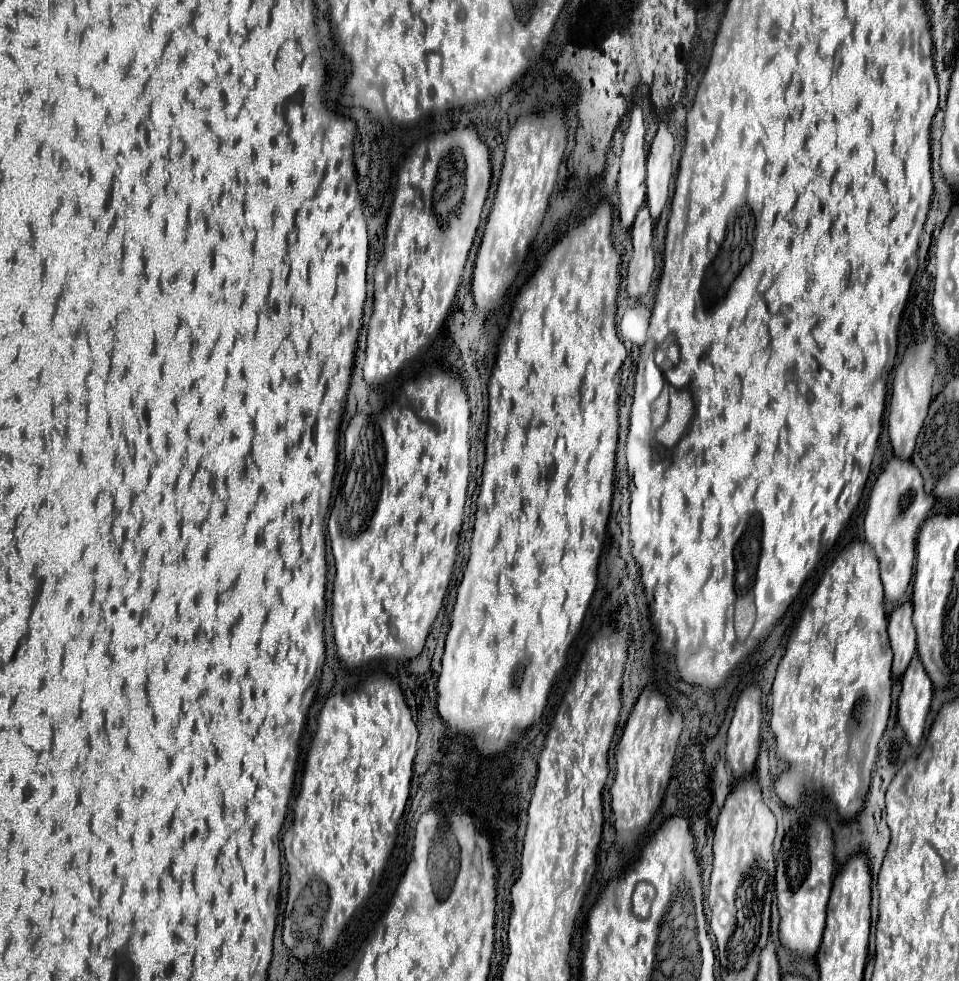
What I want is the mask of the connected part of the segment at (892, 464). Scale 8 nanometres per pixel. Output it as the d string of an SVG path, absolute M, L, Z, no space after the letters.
M893 457L887 463L871 489L865 513L865 541L873 547L881 563L881 581L887 601L899 601L909 587L915 561L915 537L933 503L935 497L925 493L919 469L911 461L899 457Z

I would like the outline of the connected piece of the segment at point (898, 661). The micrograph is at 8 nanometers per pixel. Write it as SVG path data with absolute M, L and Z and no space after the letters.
M903 601L899 607L895 607L889 615L889 641L893 649L893 675L901 677L915 655L915 627L911 623L913 605L909 601Z

